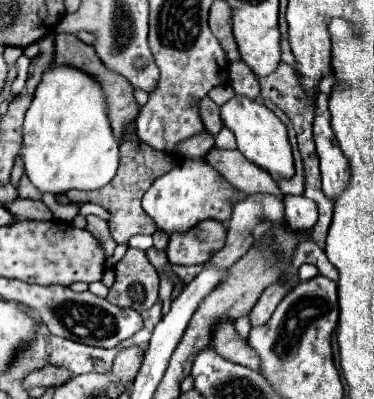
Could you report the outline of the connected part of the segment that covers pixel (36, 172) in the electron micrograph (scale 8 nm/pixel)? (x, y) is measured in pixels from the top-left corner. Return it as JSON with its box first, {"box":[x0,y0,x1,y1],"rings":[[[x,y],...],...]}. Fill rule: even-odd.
{"box":[21,64,119,194],"rings":[[[53,64],[51,68],[47,68],[25,114],[21,156],[25,162],[25,174],[41,192],[65,194],[73,188],[95,190],[111,182],[119,164],[119,142],[115,140],[115,134],[111,130],[107,116],[107,96],[97,78],[69,64]]]}

